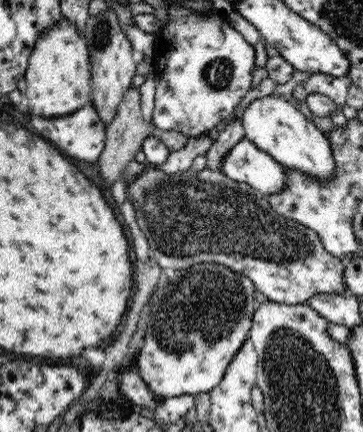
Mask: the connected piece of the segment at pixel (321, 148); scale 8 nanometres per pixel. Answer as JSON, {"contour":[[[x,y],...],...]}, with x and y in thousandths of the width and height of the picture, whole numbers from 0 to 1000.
{"contour":[[[738,220],[691,234],[672,252],[664,282],[675,319],[777,384],[818,391],[887,419],[909,414],[920,400],[920,361],[904,319],[788,225]]]}

